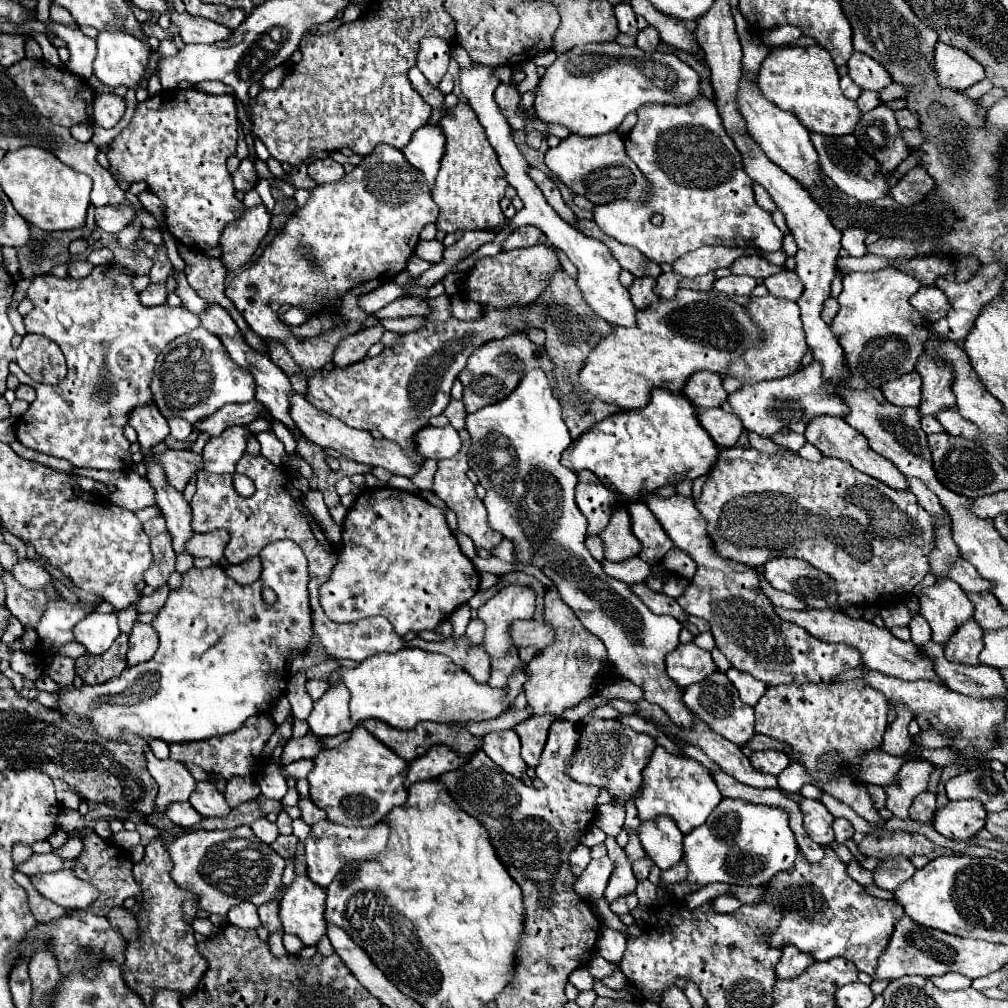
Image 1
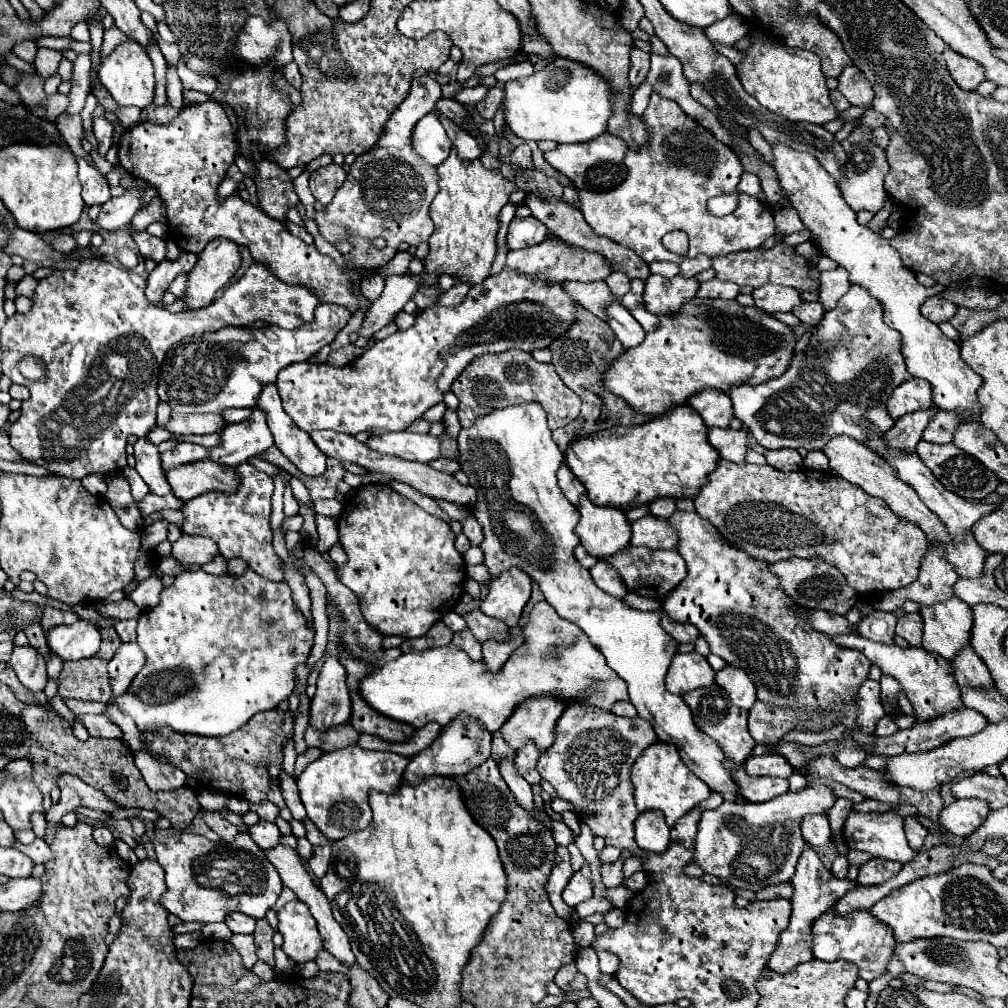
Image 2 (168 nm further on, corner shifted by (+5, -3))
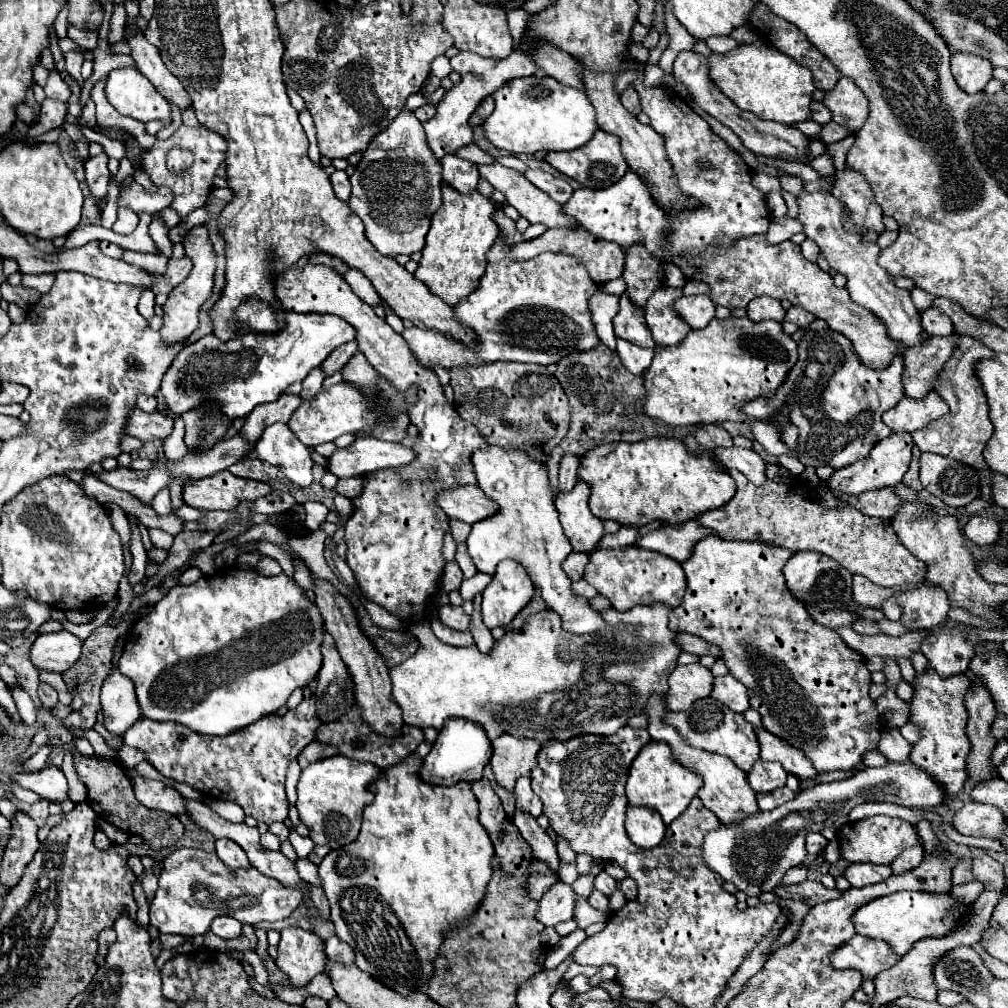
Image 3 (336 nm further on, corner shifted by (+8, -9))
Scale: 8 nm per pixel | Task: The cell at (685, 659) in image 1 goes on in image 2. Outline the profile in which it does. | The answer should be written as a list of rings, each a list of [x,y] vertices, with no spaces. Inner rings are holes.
[[[698,652],[674,654],[666,676],[668,692],[684,696],[686,692],[706,688],[710,684],[714,684],[714,670],[704,656],[700,656]]]

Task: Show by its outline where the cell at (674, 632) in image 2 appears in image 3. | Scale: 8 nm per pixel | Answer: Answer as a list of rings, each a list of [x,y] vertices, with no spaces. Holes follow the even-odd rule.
[[[681,632],[675,636],[675,642],[679,642],[677,646],[685,652],[691,652],[691,654],[697,654],[697,656],[705,656],[705,654],[711,654],[715,658],[719,658],[721,650],[717,646],[711,646],[709,642],[705,642],[703,638],[699,636],[693,636],[693,634],[687,634],[687,632]]]

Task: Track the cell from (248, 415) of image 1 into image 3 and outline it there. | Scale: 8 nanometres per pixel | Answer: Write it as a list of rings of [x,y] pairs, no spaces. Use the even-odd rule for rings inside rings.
[[[133,410],[129,418],[127,432],[143,442],[147,440],[165,440],[173,432],[173,420],[161,412],[147,414],[143,410]]]

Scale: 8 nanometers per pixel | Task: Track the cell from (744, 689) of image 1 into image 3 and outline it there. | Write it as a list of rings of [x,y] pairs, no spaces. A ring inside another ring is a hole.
[[[725,674],[725,676],[715,678],[711,696],[717,698],[719,702],[723,702],[733,712],[745,712],[749,708],[747,688],[737,678],[733,678],[731,674]]]

